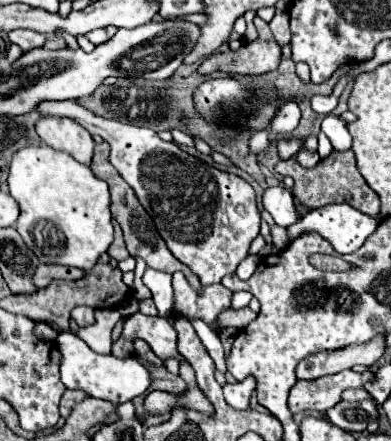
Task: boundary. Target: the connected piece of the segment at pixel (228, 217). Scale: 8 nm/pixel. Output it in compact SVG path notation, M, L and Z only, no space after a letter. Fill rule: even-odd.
M45 101L37 107L37 113L69 117L111 145L111 165L133 187L169 251L185 263L203 285L221 283L221 279L235 273L237 265L249 255L249 247L259 235L261 217L255 191L243 177L211 167L199 157L179 149L173 141L163 141L147 127L103 119L73 101ZM163 163L179 163L183 169L161 169Z

